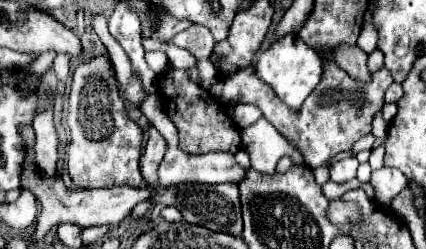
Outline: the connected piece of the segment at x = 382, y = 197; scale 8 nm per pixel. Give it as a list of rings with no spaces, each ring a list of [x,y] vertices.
[[[382,167],[382,169],[378,169],[378,171],[372,173],[370,185],[374,187],[376,201],[384,201],[384,205],[390,205],[390,201],[392,201],[394,195],[398,195],[400,191],[404,191],[404,189],[410,187],[410,181],[398,169]]]

